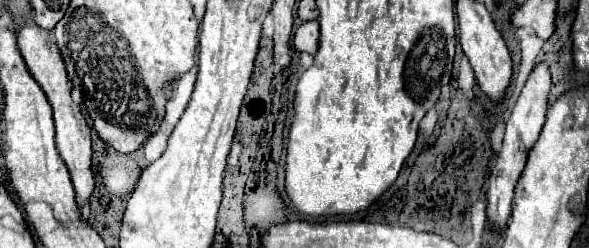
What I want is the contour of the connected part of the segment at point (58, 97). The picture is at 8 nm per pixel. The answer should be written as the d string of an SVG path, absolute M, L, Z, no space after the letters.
M26 26L18 30L18 46L26 60L28 70L32 72L34 80L42 86L46 92L46 98L50 100L50 106L54 110L54 124L56 124L56 146L58 152L68 166L70 180L76 190L76 202L80 210L86 210L90 196L94 192L94 172L92 172L92 146L90 146L90 128L86 126L86 120L80 112L80 108L70 98L70 84L66 76L66 68L60 56L58 46L46 44L46 30L38 30L38 26Z

